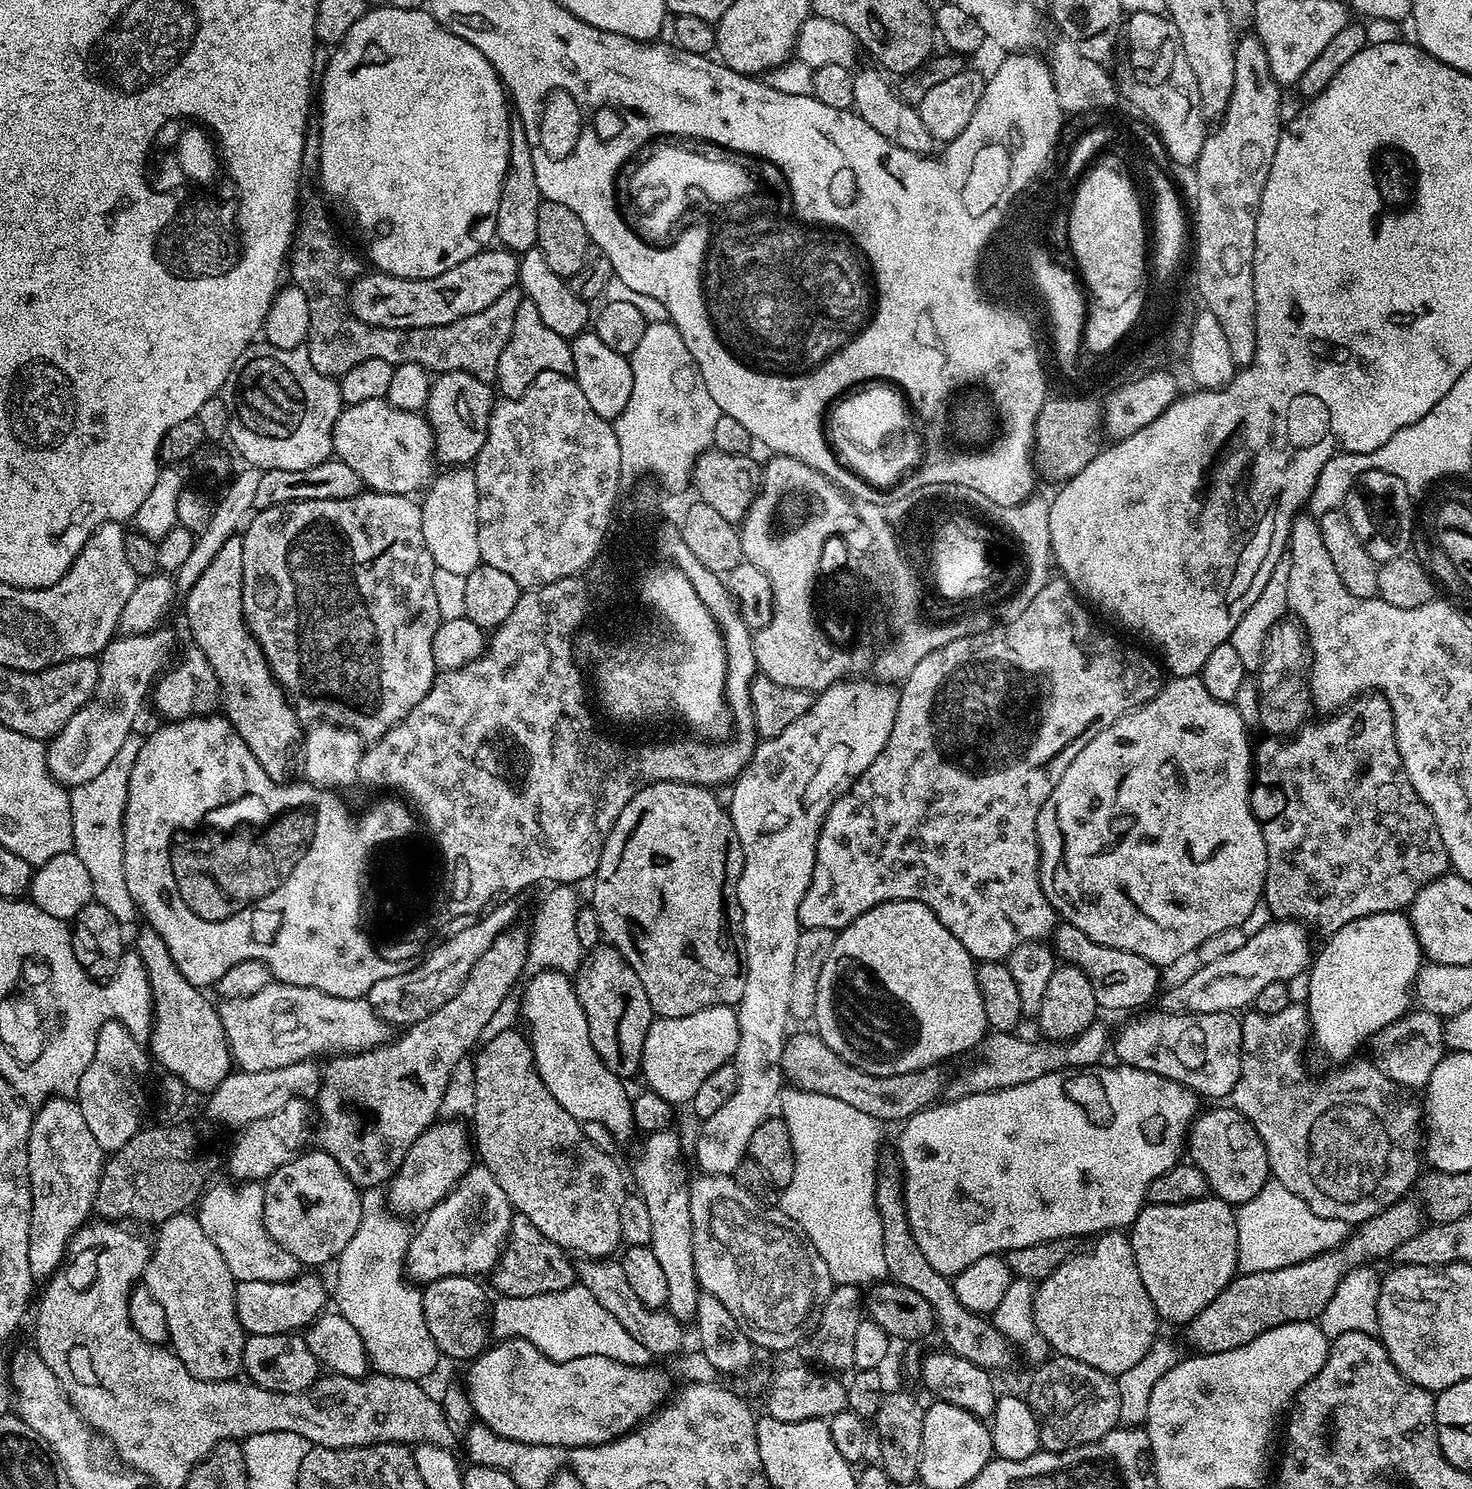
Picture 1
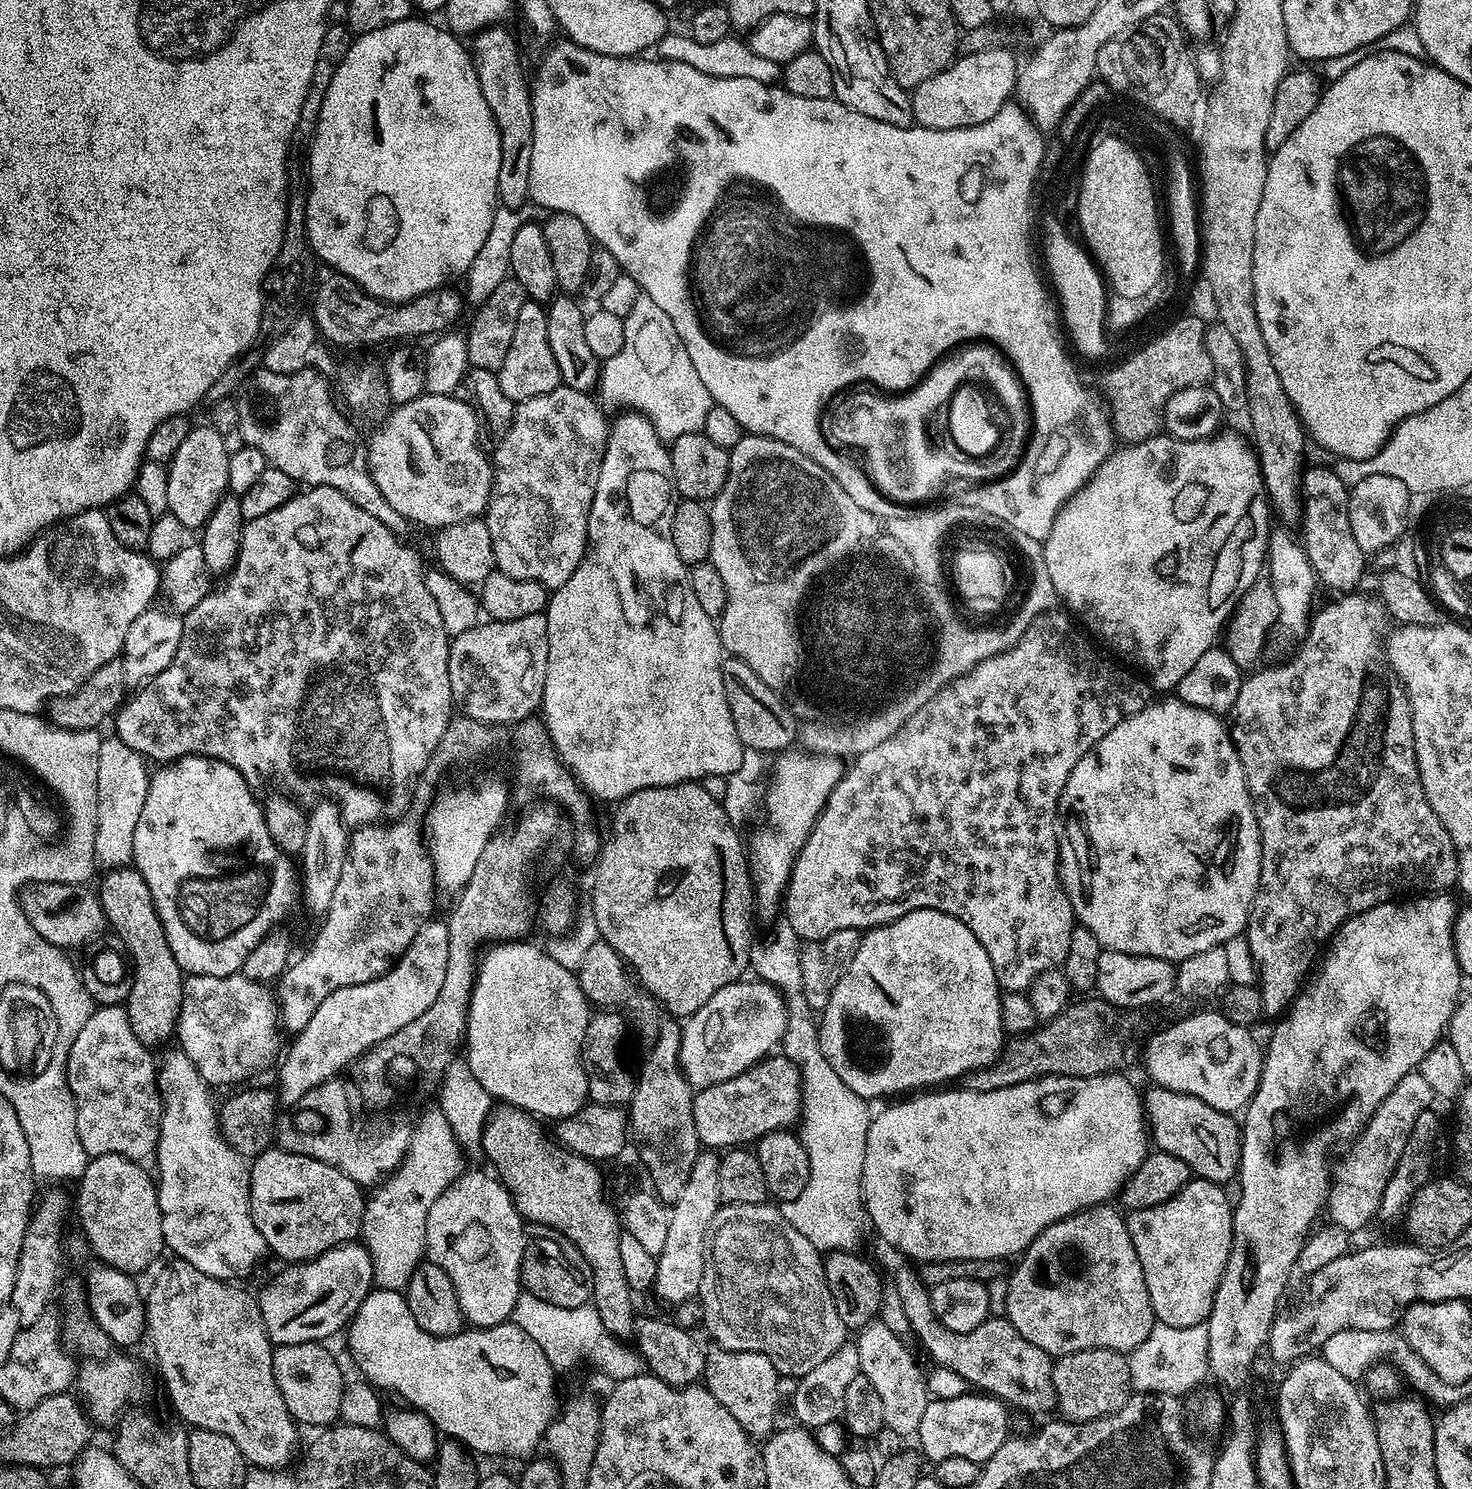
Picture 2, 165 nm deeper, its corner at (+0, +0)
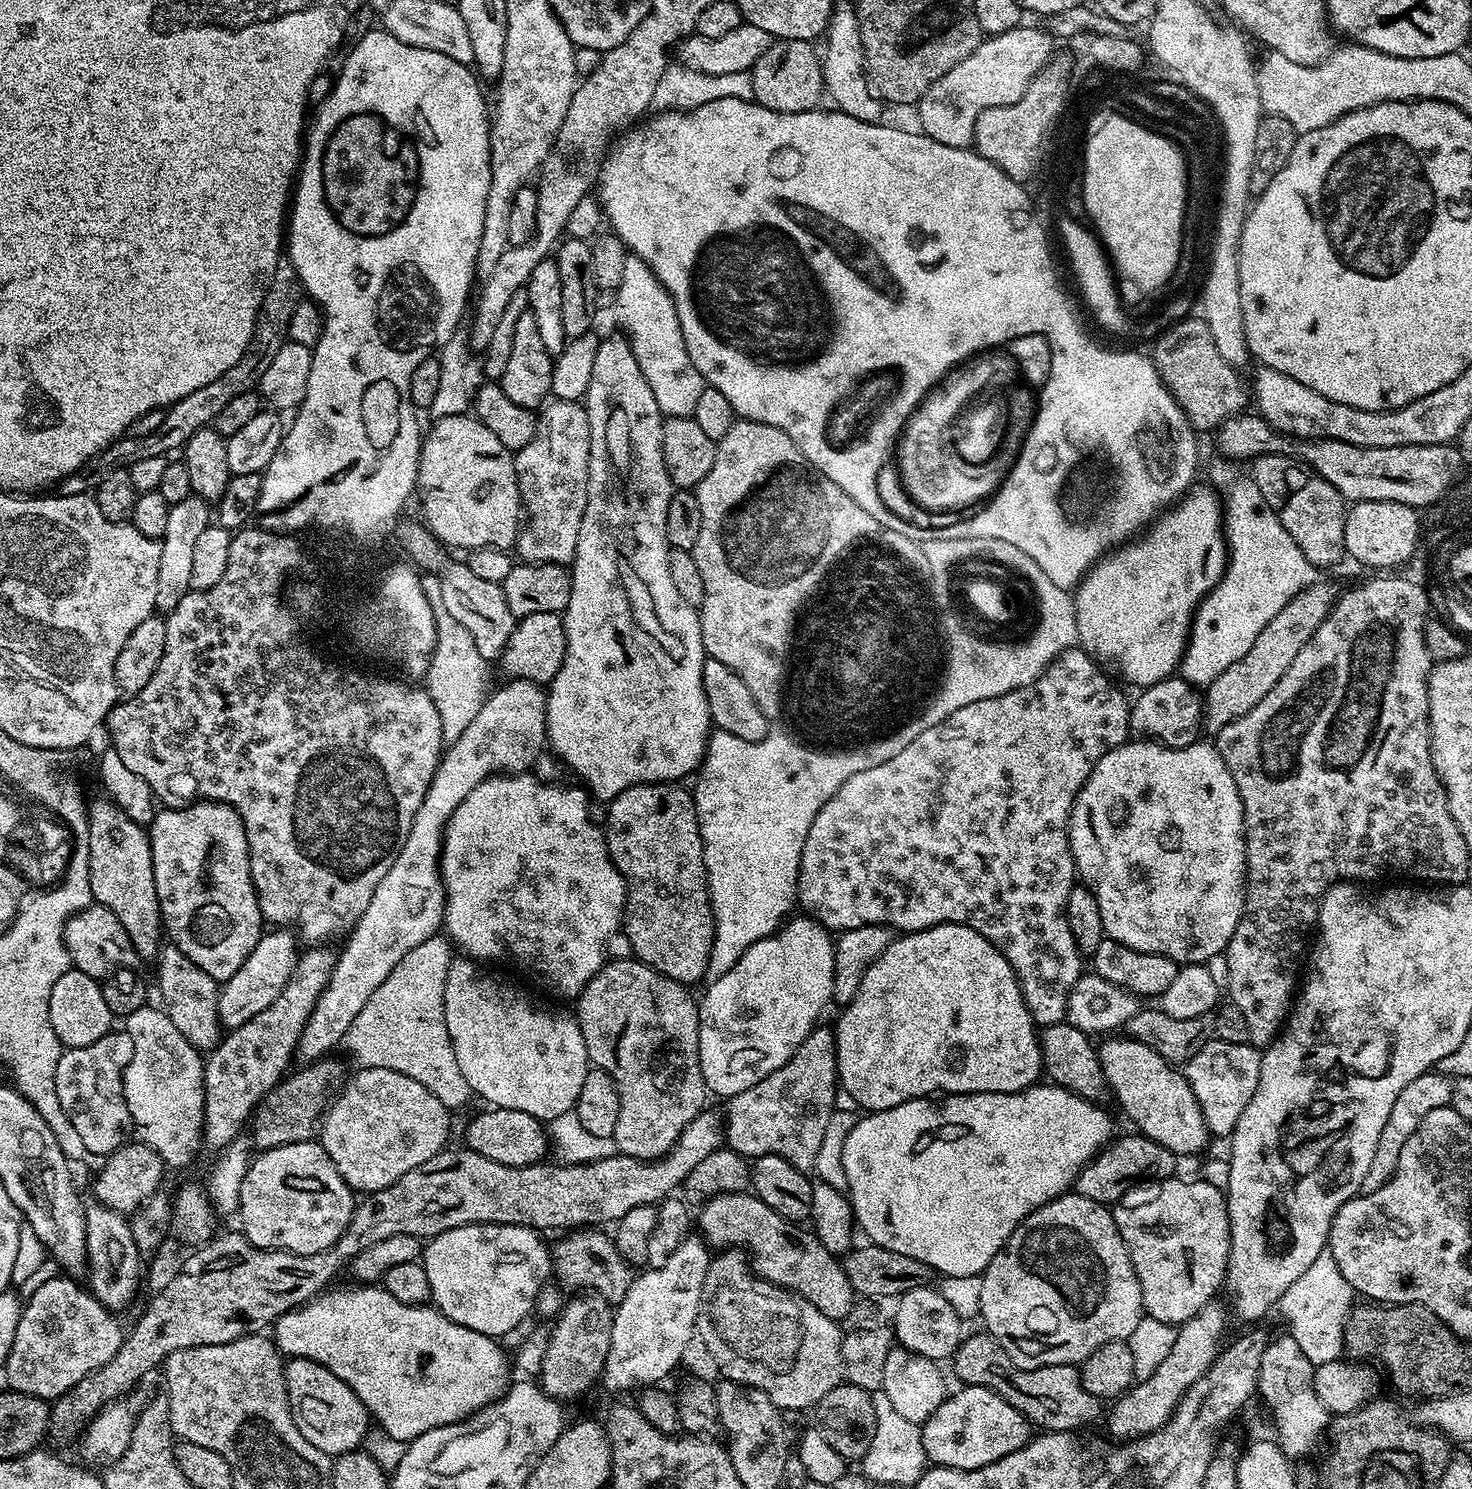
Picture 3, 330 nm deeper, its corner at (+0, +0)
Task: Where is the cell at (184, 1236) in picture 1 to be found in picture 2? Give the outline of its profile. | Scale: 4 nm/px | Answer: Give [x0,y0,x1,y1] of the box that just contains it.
[146,1259,298,1470]

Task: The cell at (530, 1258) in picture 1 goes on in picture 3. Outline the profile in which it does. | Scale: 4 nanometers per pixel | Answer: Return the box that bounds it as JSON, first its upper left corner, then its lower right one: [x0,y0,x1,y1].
[551,1230,634,1306]

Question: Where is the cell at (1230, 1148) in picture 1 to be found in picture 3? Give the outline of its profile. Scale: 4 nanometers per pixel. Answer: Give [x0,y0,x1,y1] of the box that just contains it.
[1099,1038,1210,1158]

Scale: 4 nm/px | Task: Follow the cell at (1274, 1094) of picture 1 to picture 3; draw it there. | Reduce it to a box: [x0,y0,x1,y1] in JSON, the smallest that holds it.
[1361,1070,1453,1193]

